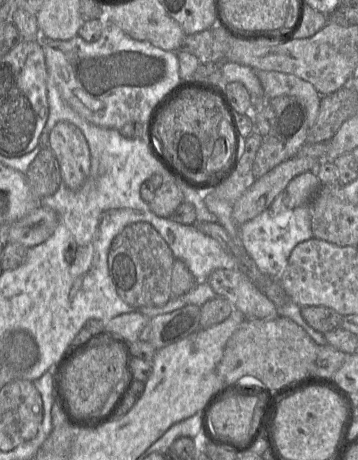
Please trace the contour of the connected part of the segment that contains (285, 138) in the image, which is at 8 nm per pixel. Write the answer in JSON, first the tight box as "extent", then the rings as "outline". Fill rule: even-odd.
{"extent":[252,95,309,180],"outline":[[[283,95],[272,98],[270,105],[275,112],[275,122],[270,131],[262,137],[261,145],[257,150],[252,166],[252,175],[255,180],[282,162],[294,158],[299,149],[307,142],[309,127],[303,101],[294,96]]]}

